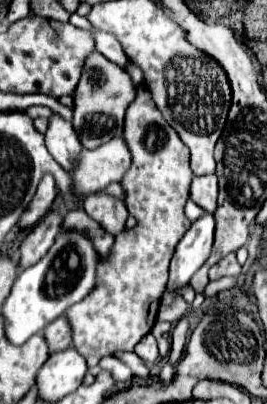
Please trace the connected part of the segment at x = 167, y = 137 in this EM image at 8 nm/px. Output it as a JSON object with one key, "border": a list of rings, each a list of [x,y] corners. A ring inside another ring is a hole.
{"border":[[[138,85],[136,93],[138,95],[134,99],[134,105],[130,105],[125,114],[123,137],[132,153],[132,167],[124,175],[122,187],[126,191],[126,207],[130,215],[138,219],[138,223],[134,229],[128,229],[126,233],[116,237],[110,261],[98,265],[98,283],[94,291],[90,291],[90,295],[82,299],[82,303],[76,303],[74,307],[70,307],[70,311],[66,311],[66,317],[72,325],[74,347],[88,361],[88,367],[96,367],[102,357],[114,355],[118,351],[134,351],[140,339],[152,331],[162,293],[166,291],[168,265],[174,255],[174,247],[190,227],[190,221],[184,215],[184,203],[190,197],[190,181],[194,177],[190,169],[188,147],[182,143],[182,139],[178,139],[178,133],[166,123],[146,87]]]}

